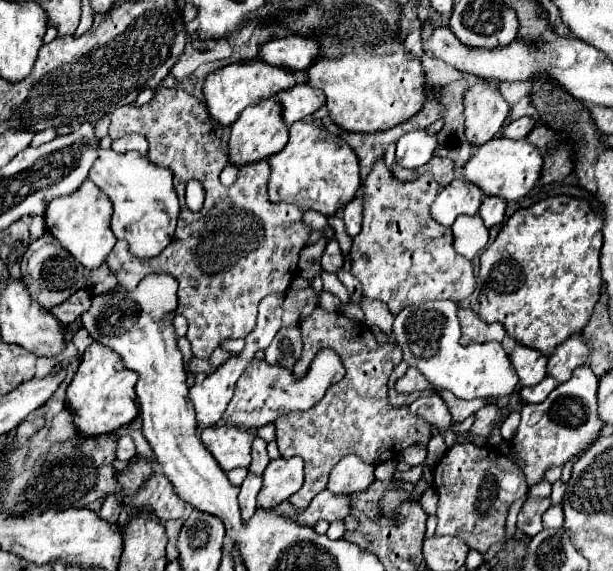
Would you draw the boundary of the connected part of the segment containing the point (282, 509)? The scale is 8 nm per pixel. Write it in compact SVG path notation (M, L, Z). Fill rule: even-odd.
M325 489L303 511L297 511L289 501L279 503L273 511L283 515L283 517L287 517L287 519L291 519L291 521L295 521L295 523L301 523L301 525L307 525L307 527L315 527L315 523L321 521L321 519L331 523L335 519L347 517L349 515L349 499L341 497L341 495L335 495L335 493Z

